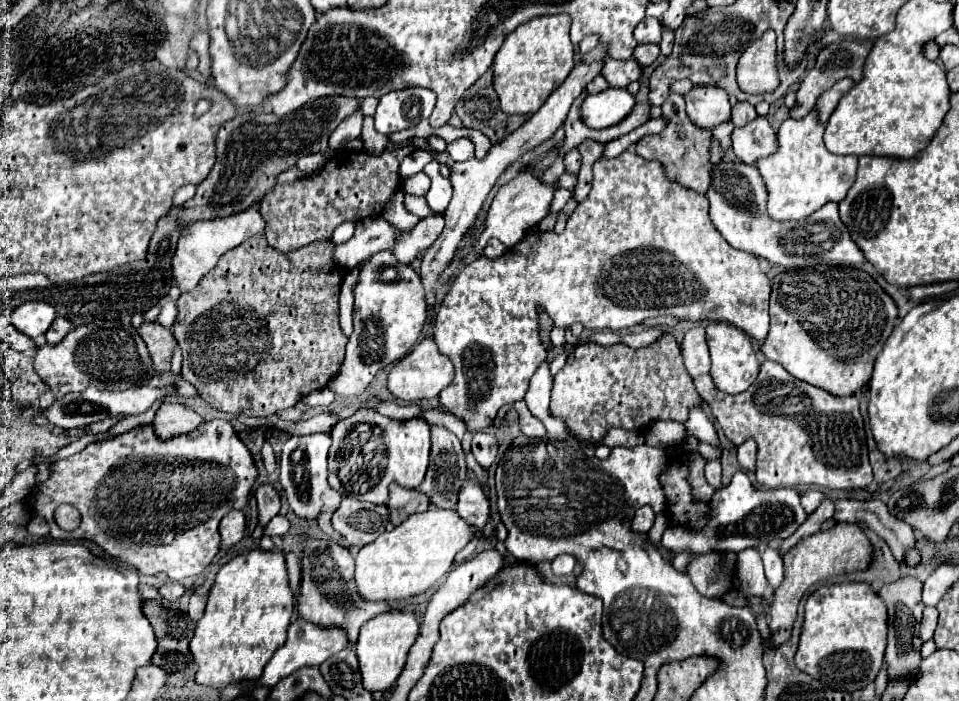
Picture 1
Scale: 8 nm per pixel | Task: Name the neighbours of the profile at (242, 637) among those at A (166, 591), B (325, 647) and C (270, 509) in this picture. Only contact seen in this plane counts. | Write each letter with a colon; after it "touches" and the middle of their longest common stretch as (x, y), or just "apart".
A: apart
B: touches (276, 650)
C: apart

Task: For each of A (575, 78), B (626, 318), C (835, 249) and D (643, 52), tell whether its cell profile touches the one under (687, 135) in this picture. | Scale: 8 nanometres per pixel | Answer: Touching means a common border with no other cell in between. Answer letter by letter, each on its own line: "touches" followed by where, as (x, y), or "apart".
A: apart
B: touches (667, 175)
C: touches (709, 181)
D: apart

